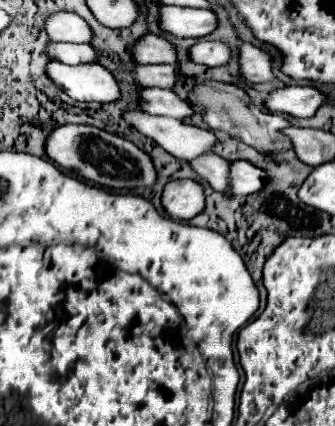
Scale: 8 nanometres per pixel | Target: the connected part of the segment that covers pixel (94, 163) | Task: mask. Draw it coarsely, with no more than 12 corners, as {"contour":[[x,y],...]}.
{"contour":[[86,124],[46,136],[66,170],[114,190],[152,186],[150,156]]}

